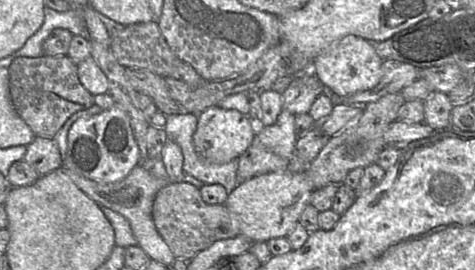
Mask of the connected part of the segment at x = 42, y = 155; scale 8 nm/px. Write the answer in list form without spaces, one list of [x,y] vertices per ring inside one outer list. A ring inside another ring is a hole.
[[[35,137],[27,145],[23,161],[41,176],[62,167],[62,155],[53,138]]]

